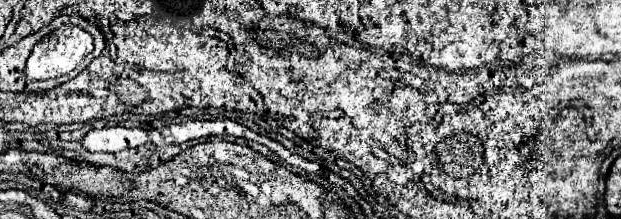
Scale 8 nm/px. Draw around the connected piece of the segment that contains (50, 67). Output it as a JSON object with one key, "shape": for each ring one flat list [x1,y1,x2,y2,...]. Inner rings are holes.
{"shape":[[58,26,30,52,24,78,50,80,72,72,94,50,92,36,80,26]]}

